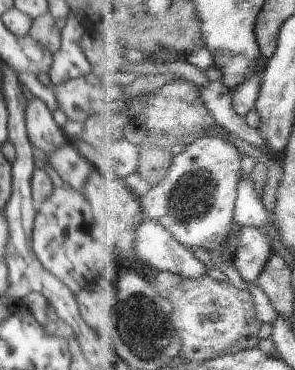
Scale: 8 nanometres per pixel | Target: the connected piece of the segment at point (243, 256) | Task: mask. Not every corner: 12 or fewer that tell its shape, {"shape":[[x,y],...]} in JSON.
{"shape":[[248,225],[235,268],[258,283],[274,250],[260,227]]}

